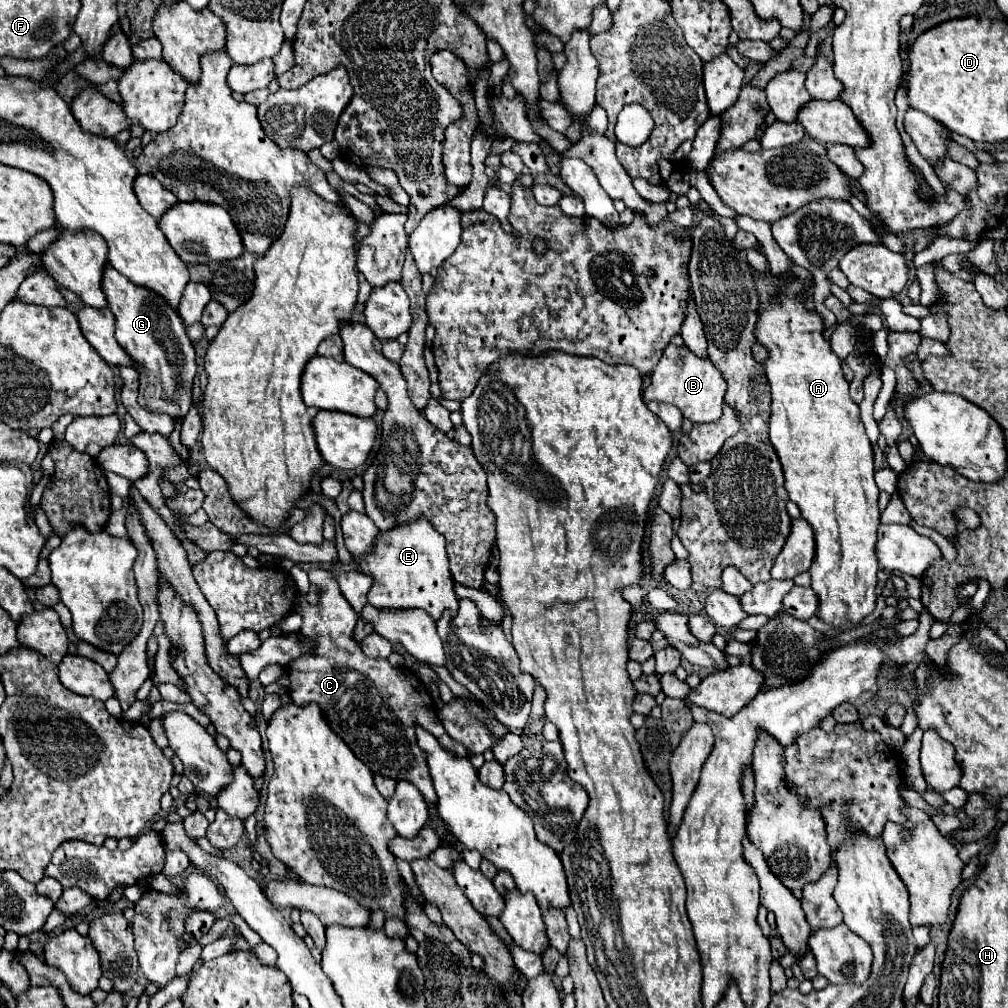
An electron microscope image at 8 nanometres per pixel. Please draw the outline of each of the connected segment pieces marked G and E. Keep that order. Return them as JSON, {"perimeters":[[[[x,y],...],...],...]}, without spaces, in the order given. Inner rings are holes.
{"perimeters":[[[[109,263],[103,269],[103,293],[115,315],[115,339],[135,357],[137,365],[143,365],[143,373],[139,373],[139,403],[145,409],[167,413],[173,419],[185,417],[191,407],[195,349],[177,311],[161,295],[131,283],[117,269],[111,269]]],[[[417,517],[407,525],[397,525],[379,531],[371,553],[357,561],[359,569],[373,577],[373,587],[367,593],[371,605],[379,607],[423,607],[437,621],[445,609],[455,613],[457,597],[453,591],[453,577],[449,573],[449,559],[445,539],[433,529],[425,517]]]]}

